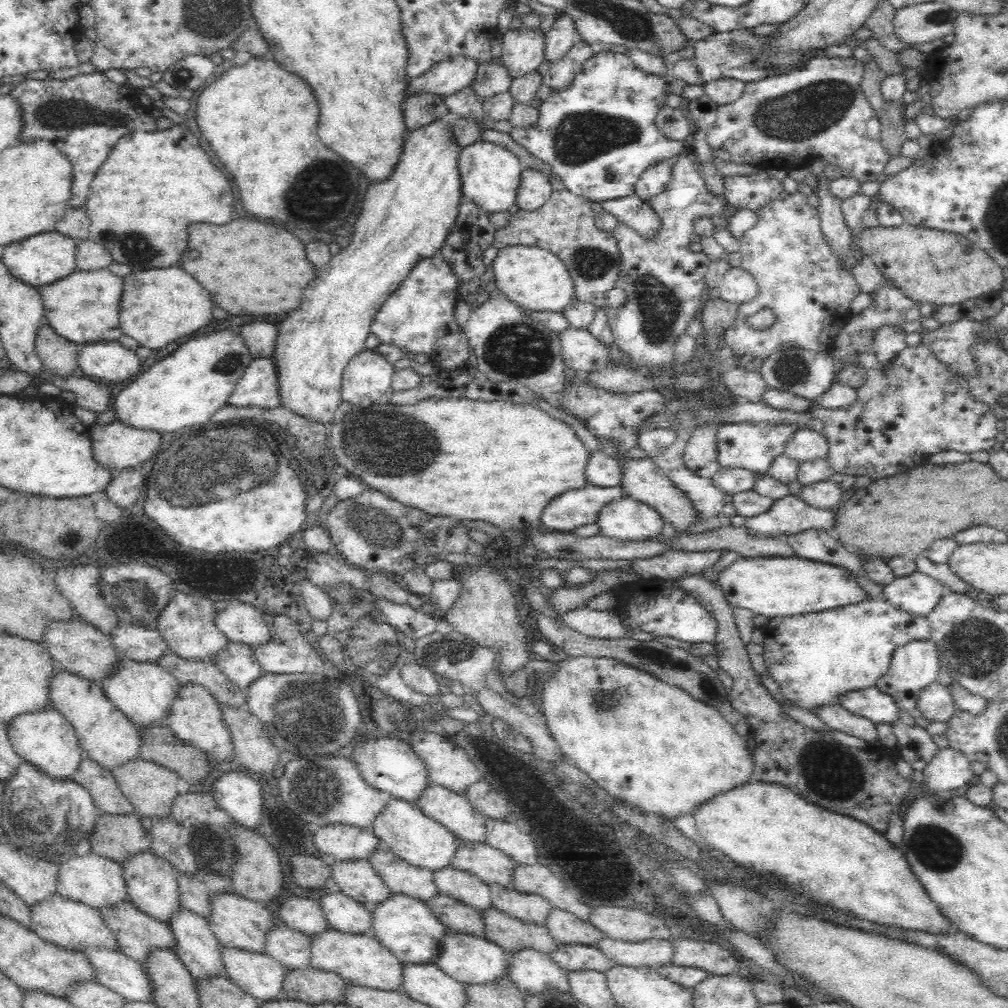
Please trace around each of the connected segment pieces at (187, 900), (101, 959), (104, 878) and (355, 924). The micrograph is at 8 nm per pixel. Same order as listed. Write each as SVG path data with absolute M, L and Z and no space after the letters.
M198 871L195 875L177 873L182 908L204 917L211 915L211 898L220 893L234 893L233 882L228 875L212 875Z
M84 947L83 953L96 971L97 983L116 992L127 1002L154 1002L154 985L152 985L150 975L138 961L131 960L119 950L110 951L102 948Z
M94 853L72 857L59 865L57 893L64 899L80 901L100 912L104 907L113 907L129 900L122 864Z
M343 892L326 894L321 902L330 929L353 935L372 933L373 914L361 902Z

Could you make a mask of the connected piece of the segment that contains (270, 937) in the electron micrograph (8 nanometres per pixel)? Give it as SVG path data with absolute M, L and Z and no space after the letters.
M277 925L268 931L264 953L278 961L285 971L306 970L311 967L311 937Z

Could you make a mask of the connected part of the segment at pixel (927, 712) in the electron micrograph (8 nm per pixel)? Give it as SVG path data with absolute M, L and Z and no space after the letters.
M936 681L920 691L916 708L926 720L946 723L957 706L950 691Z

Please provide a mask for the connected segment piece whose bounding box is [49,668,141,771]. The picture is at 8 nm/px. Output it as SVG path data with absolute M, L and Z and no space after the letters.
M57 668L50 683L49 697L52 708L64 715L64 719L74 727L86 758L111 771L114 767L140 757L141 740L138 728L108 700L102 685Z

